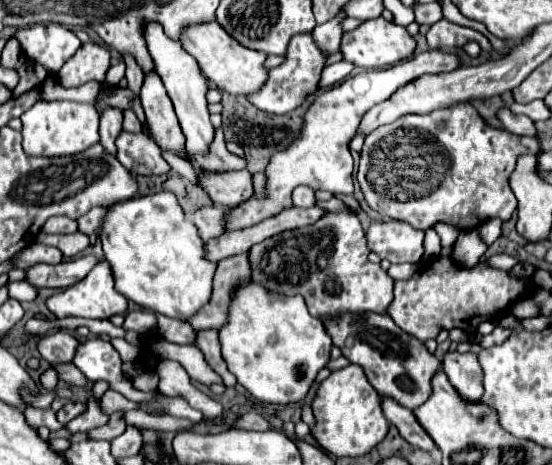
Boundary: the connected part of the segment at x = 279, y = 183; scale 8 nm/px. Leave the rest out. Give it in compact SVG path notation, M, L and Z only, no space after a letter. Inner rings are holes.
M426 51L418 53L402 63L390 65L388 69L372 69L358 73L354 77L348 77L346 81L322 91L316 95L308 111L304 113L304 123L300 129L300 135L282 151L274 153L270 163L266 165L266 197L250 197L248 201L240 203L238 207L232 207L226 211L224 227L226 231L236 231L250 227L254 223L260 223L266 217L274 217L280 211L292 207L290 195L296 185L310 185L314 190L324 190L333 193L352 195L352 155L350 155L350 139L354 137L354 131L358 129L358 123L362 121L362 115L374 107L376 103L382 103L390 99L392 93L396 93L400 87L412 83L414 79L426 75L426 73L448 73L460 67L460 59L454 53L446 51Z

